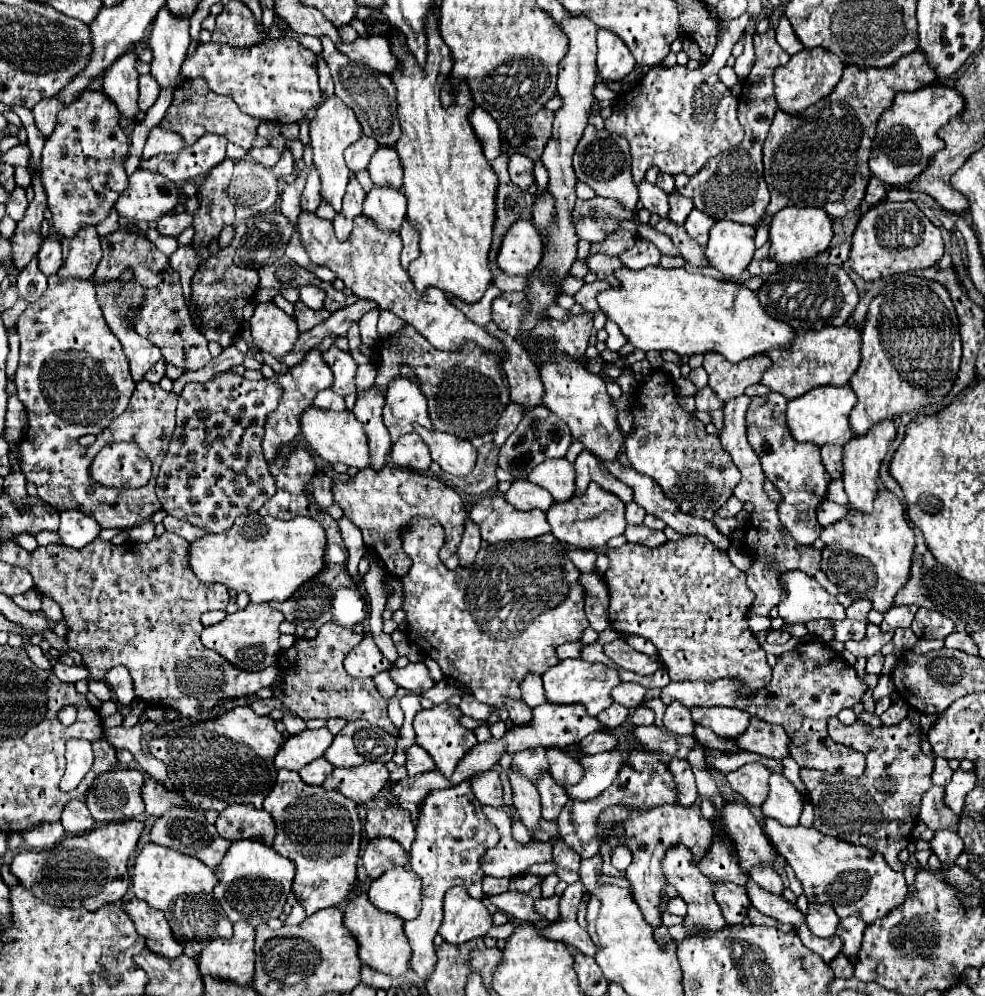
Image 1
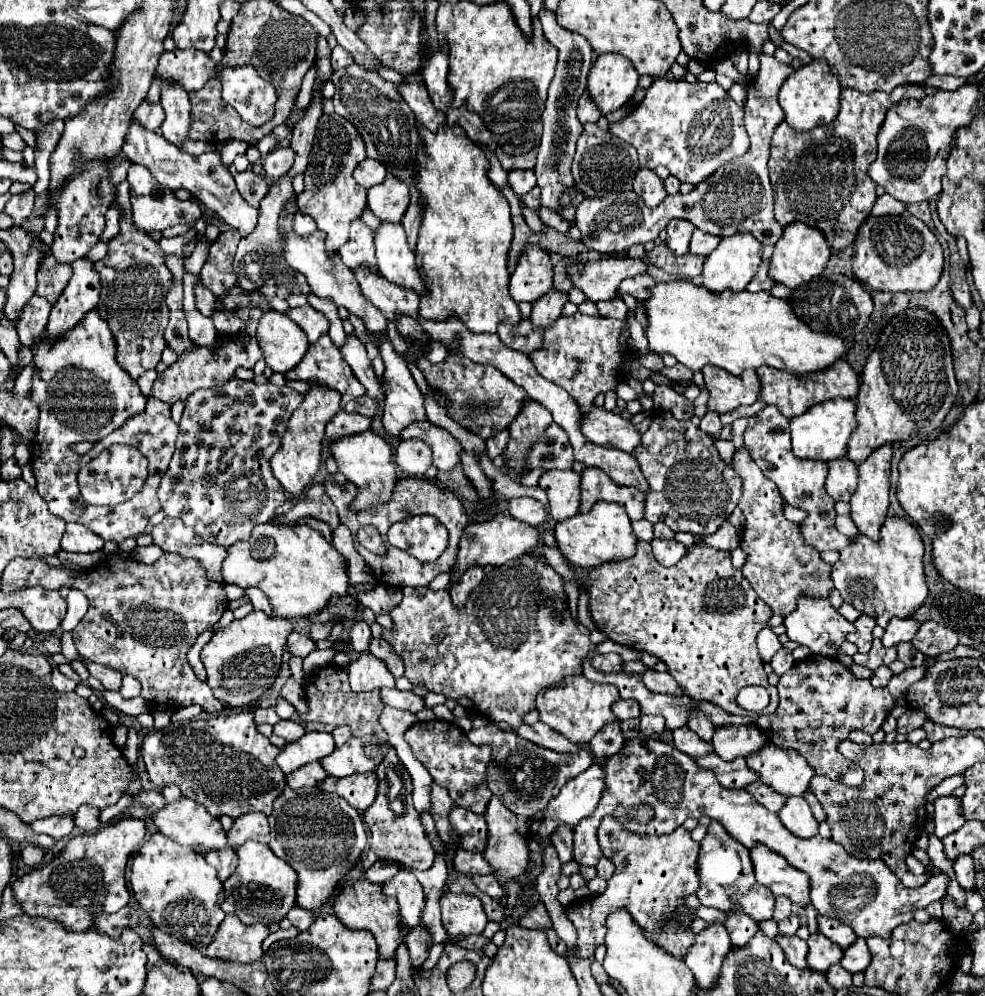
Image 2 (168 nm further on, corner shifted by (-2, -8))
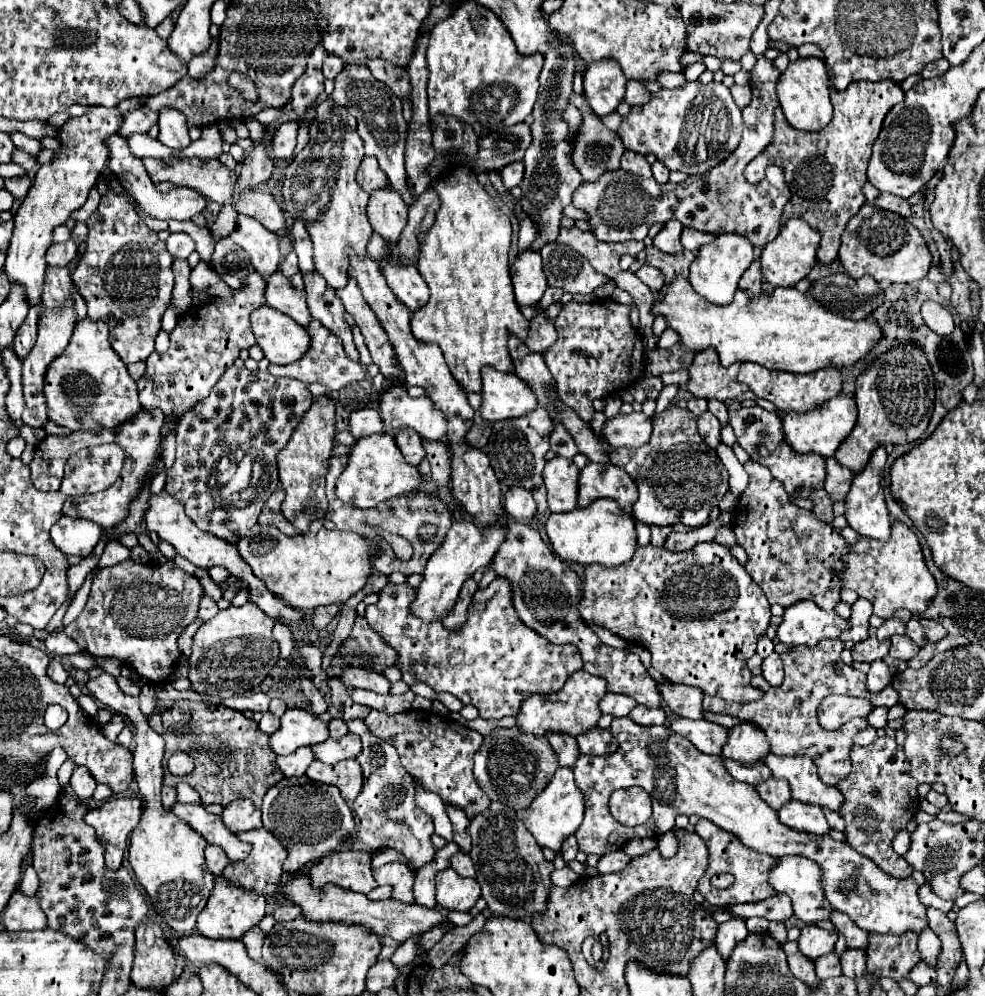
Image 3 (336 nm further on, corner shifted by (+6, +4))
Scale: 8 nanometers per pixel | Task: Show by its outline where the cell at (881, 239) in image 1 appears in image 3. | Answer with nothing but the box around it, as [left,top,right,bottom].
[838,203,932,283]

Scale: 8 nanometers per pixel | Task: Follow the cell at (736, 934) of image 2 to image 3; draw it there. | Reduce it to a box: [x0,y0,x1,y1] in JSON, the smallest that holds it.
[716,917,748,961]

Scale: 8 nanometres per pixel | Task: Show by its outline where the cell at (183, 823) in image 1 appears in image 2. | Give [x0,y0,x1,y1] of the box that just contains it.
[196,849,236,881]

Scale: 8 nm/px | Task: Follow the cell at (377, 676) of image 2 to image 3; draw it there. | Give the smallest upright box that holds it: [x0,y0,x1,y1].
[340,667,390,693]

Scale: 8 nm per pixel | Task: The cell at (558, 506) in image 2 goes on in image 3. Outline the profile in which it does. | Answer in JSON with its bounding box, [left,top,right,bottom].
[544,457,580,513]

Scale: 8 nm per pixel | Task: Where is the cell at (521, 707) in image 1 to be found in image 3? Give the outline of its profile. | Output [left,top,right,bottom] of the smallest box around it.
[548,733,578,767]

